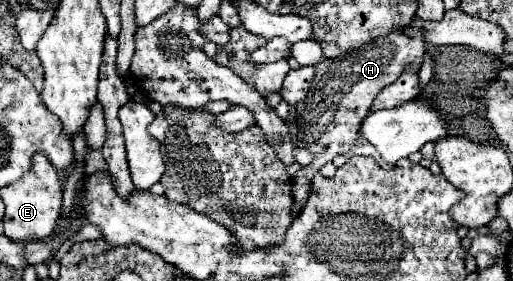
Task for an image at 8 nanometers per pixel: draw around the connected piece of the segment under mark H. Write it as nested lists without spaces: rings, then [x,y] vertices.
[[[391,32],[389,36],[379,36],[361,48],[353,48],[337,58],[327,58],[325,62],[317,64],[317,74],[311,82],[311,90],[303,102],[295,106],[297,110],[297,146],[303,146],[311,152],[313,160],[309,166],[301,168],[293,180],[293,200],[305,202],[311,188],[311,178],[315,172],[321,170],[323,164],[331,162],[335,156],[373,156],[377,164],[385,170],[392,170],[395,166],[384,162],[377,150],[357,136],[361,132],[361,120],[369,114],[369,108],[375,96],[389,84],[393,84],[401,72],[411,68],[413,72],[421,70],[423,56],[425,56],[425,40],[417,34],[413,38],[403,36],[401,32]]]

